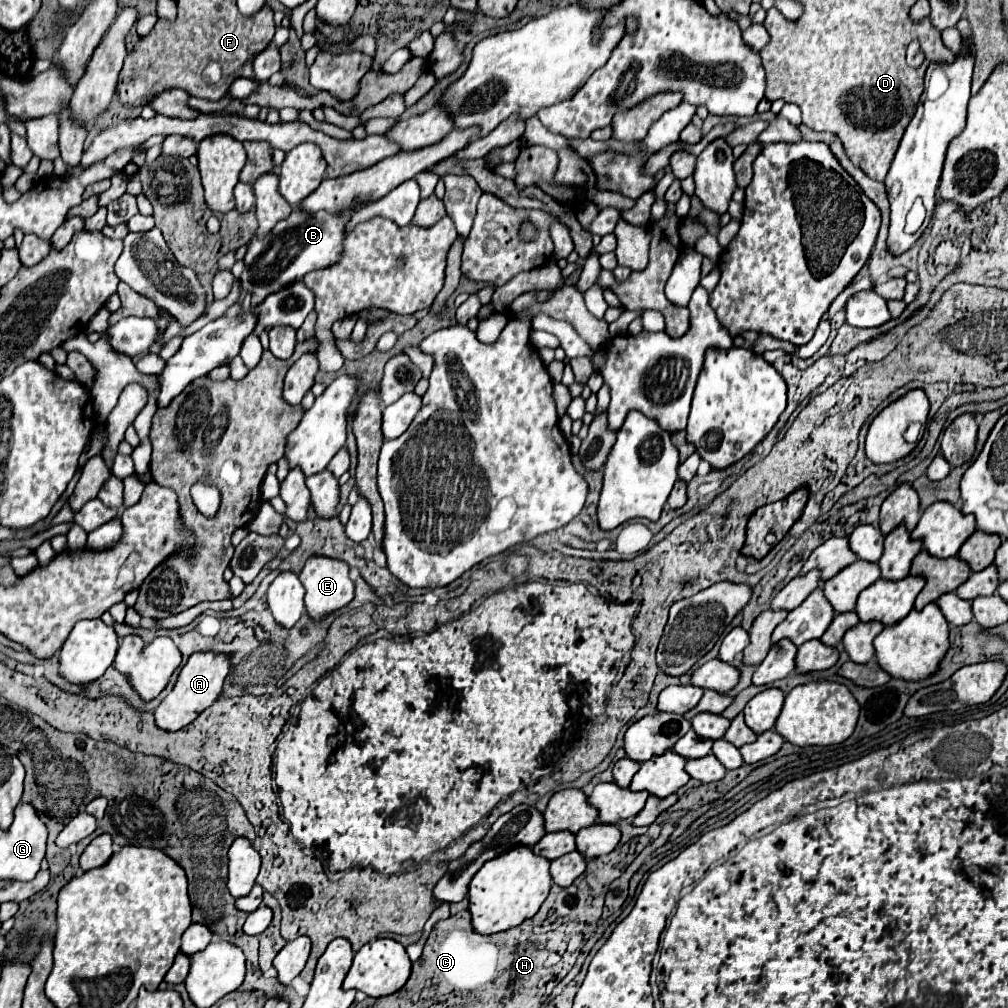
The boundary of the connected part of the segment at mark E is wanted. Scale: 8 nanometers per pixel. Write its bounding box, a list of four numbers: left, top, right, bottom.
[299,557,353,623]

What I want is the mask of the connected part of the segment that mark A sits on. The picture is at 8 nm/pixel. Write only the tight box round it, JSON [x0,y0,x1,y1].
[153,651,231,731]

